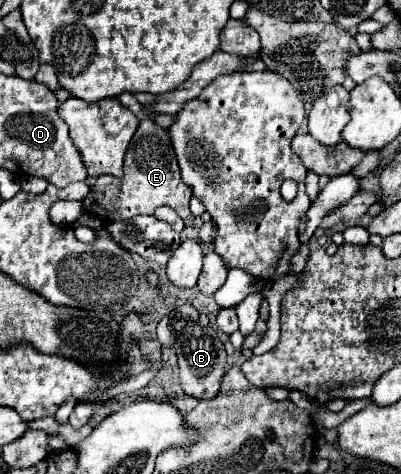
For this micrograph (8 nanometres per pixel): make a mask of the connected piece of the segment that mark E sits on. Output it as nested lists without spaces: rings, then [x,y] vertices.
[[[149,119],[141,121],[129,143],[123,171],[125,175],[121,179],[103,175],[93,183],[91,195],[87,195],[83,201],[89,213],[97,215],[103,221],[121,221],[135,215],[153,215],[155,207],[169,205],[181,215],[185,225],[193,225],[195,217],[189,211],[189,199],[193,193],[191,187],[181,181],[181,171],[167,129],[159,127],[155,121]]]

